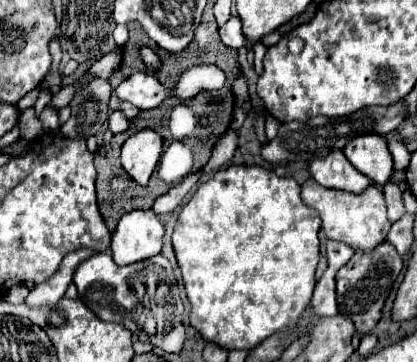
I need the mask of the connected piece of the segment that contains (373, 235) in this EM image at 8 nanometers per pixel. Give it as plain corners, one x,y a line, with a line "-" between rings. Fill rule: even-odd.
308,179
302,185
302,201
320,213
326,237
350,245
354,253
356,251
368,253
370,249
376,249
386,239
386,233
390,231
392,225
386,217
386,203
382,189
378,185
370,185
364,193
354,195
354,193
342,193
338,189
326,189
318,185
314,179

